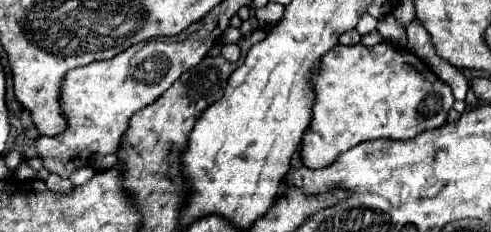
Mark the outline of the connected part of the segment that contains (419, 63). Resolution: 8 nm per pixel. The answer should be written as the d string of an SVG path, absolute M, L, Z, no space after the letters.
M378 43L374 47L358 45L338 45L330 49L320 65L320 73L314 77L316 85L316 103L312 109L312 127L302 137L300 155L306 167L324 169L332 161L356 147L362 141L370 139L412 139L422 131L436 129L446 123L448 111L454 105L454 95L448 83L438 79L430 67L410 51L400 51L394 45Z

